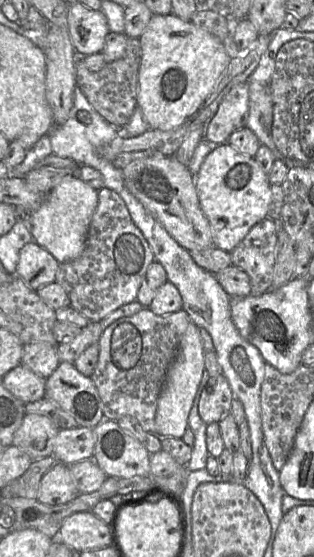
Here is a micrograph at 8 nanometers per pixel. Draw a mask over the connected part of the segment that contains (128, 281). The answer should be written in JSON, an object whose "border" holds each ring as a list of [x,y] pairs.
{"border":[[[103,187],[98,190],[98,203],[83,252],[78,258],[60,265],[56,282],[67,293],[70,307],[90,322],[100,322],[121,306],[136,301],[146,271],[154,261],[153,252],[133,223],[123,199],[116,192]]]}

